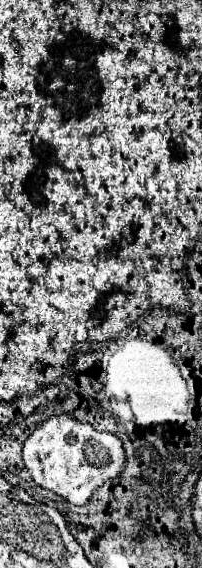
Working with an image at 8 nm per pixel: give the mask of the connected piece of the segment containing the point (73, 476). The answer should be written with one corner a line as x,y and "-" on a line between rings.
61,413
49,417
31,433
23,447
23,461
39,487
57,493
71,505
85,505
99,485
121,473
125,453
113,433
97,431
89,423
77,421
73,415

